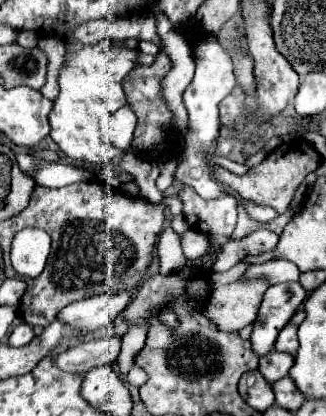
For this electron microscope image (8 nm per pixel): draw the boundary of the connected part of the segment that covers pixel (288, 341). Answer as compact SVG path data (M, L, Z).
M299 309L299 311L291 317L291 321L281 329L281 333L279 333L279 337L277 337L277 343L275 343L275 349L277 349L277 351L285 351L285 353L291 353L291 355L297 353L297 349L299 349L297 329L299 329L299 325L301 325L303 319L305 319L305 311Z

